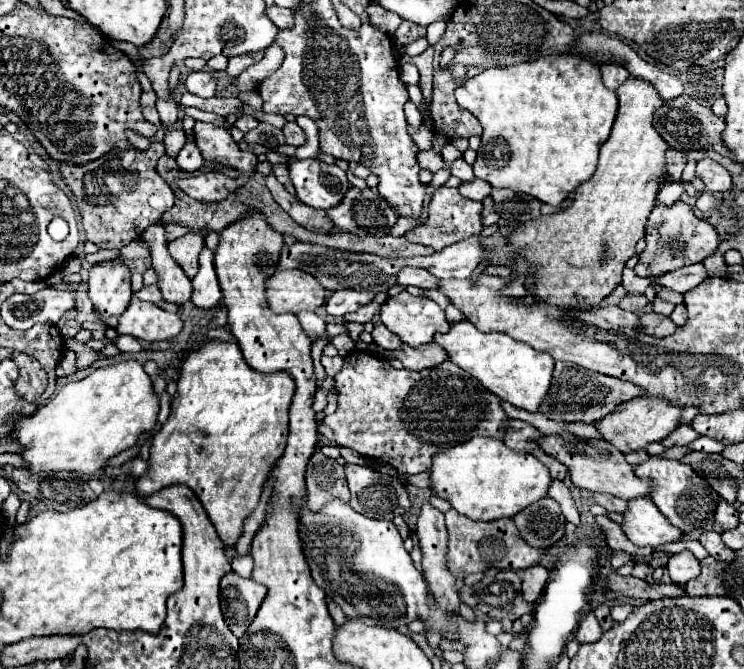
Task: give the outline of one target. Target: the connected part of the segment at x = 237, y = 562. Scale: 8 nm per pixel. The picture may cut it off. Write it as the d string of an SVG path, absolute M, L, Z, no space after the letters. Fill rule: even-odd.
M247 553L245 557L237 557L231 561L231 567L235 573L239 573L241 577L251 577L253 573L253 557L251 553Z

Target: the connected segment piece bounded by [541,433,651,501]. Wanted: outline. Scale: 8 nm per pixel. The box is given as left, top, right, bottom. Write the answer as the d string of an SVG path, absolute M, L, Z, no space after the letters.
M571 433L563 435L547 435L541 439L541 449L555 459L559 459L563 465L567 465L571 481L579 489L587 491L597 491L597 493L609 493L619 499L631 501L637 497L647 497L651 491L651 479L641 479L635 475L633 467L625 461L625 455L617 451L615 447L609 447L607 441L599 439L583 439L575 437Z

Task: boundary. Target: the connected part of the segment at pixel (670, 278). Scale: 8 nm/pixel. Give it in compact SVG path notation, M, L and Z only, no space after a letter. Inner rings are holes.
M695 263L695 265L687 265L687 267L681 267L681 269L651 277L651 281L655 281L661 287L673 289L677 293L687 293L693 287L697 287L697 283L701 283L705 277L707 277L705 267L701 263Z

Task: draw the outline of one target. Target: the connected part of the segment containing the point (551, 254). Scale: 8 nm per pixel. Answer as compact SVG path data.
M629 75L627 81L617 89L617 97L619 113L607 143L603 143L599 151L599 167L591 179L575 189L575 199L571 207L527 223L503 225L491 237L481 239L481 243L491 249L487 261L491 265L509 265L509 253L515 253L515 257L525 257L533 267L533 275L529 279L532 286L528 286L530 291L537 300L557 307L597 307L601 299L607 297L615 289L615 285L621 283L621 271L625 267L625 261L635 255L635 245L643 237L647 217L653 211L657 203L657 193L667 177L665 153L669 145L653 127L653 115L663 105L659 91L651 83L645 83L645 79Z

